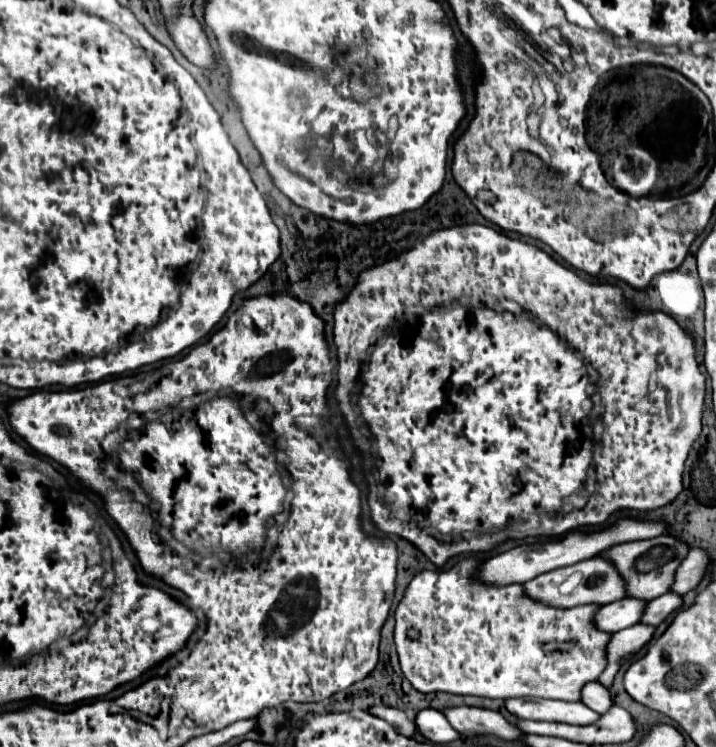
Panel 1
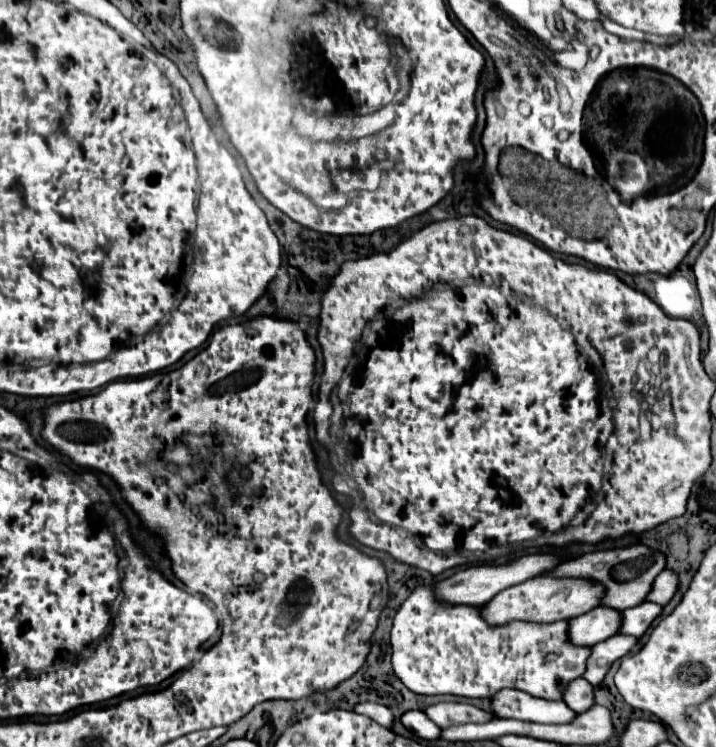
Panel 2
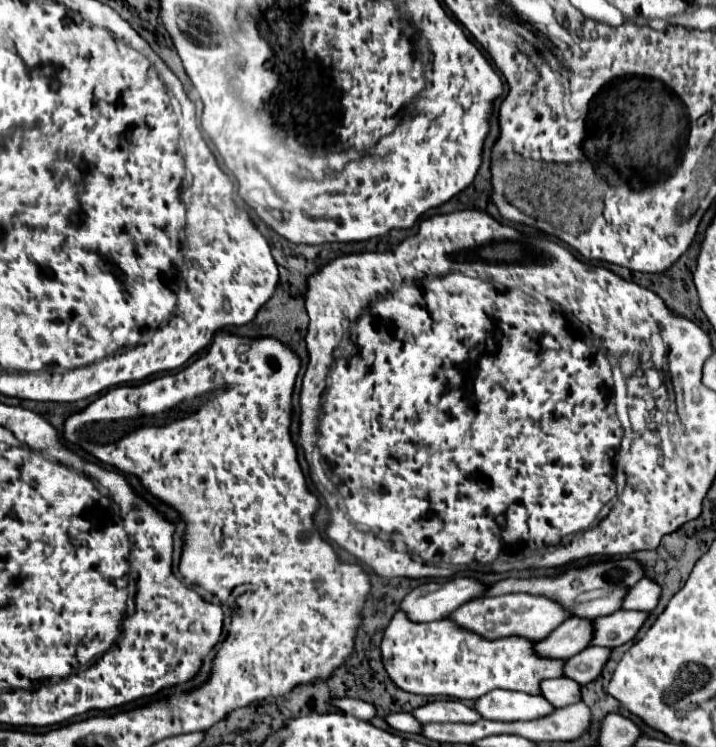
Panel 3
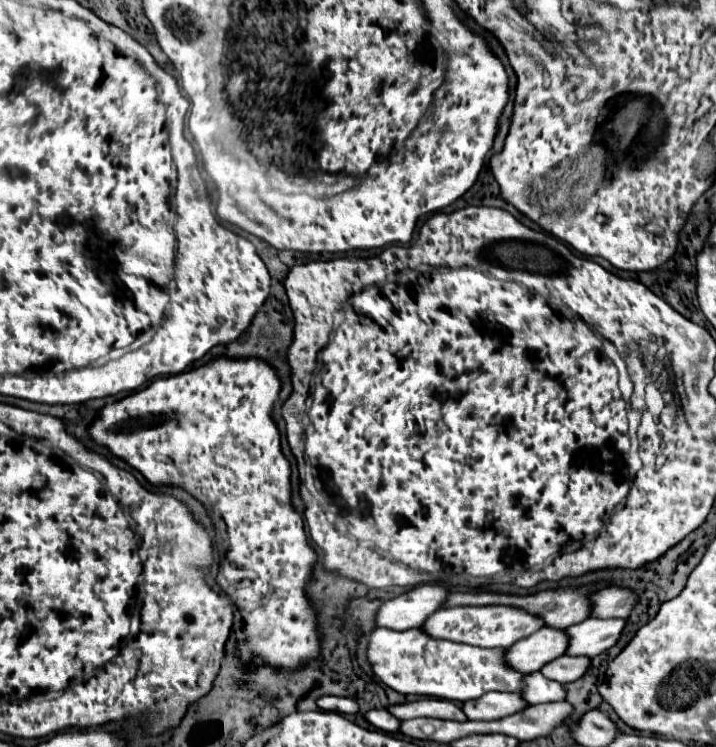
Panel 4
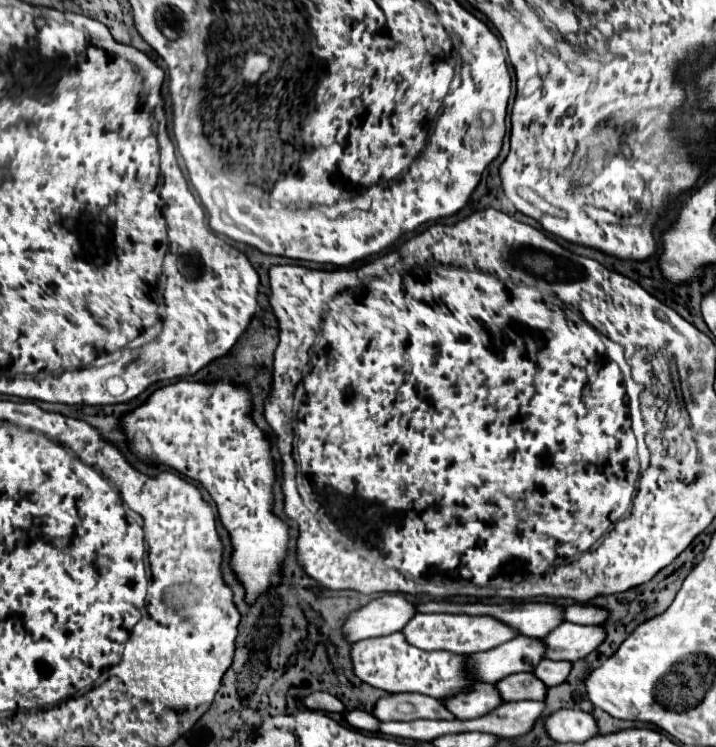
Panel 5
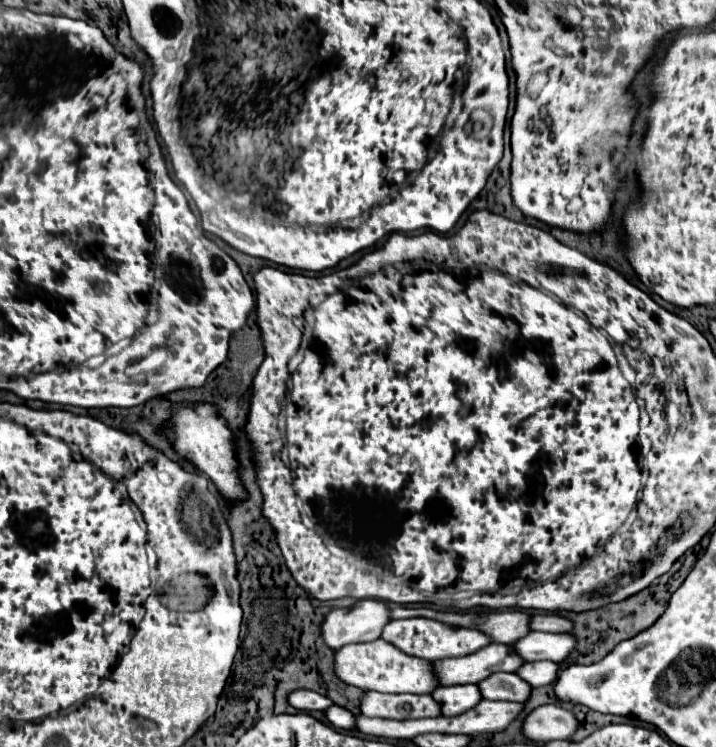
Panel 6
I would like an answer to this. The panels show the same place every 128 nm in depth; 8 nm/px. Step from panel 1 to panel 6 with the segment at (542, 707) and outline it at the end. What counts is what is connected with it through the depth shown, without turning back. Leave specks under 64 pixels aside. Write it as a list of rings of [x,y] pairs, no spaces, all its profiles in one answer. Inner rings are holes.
[[[464,684],[464,686],[440,686],[432,692],[432,698],[440,702],[444,716],[456,716],[464,714],[464,710],[474,708],[482,696],[480,688],[476,684]]]

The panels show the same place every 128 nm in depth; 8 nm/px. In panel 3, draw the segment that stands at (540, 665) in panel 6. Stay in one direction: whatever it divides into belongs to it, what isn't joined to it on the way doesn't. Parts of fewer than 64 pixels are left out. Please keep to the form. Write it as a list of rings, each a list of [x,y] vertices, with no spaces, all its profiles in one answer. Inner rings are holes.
[[[584,648],[576,656],[568,658],[564,676],[572,678],[584,686],[600,676],[602,668],[610,660],[610,654],[612,654],[612,648]]]

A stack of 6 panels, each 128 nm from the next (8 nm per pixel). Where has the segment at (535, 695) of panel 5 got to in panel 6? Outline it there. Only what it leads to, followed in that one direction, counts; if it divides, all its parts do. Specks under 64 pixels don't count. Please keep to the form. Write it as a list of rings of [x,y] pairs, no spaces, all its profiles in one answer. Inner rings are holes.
[[[496,672],[482,680],[480,692],[486,700],[512,700],[512,702],[526,702],[530,698],[532,686],[524,684],[516,674]]]

